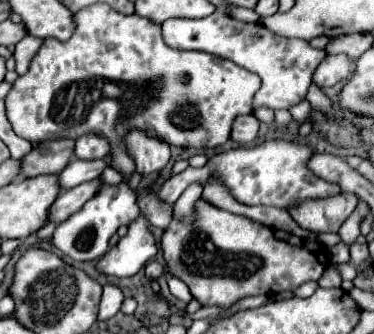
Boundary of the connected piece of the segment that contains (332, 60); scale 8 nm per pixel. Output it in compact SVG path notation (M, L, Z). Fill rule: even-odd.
M326 55L314 71L314 83L318 87L332 87L342 79L348 79L354 61L348 55Z

